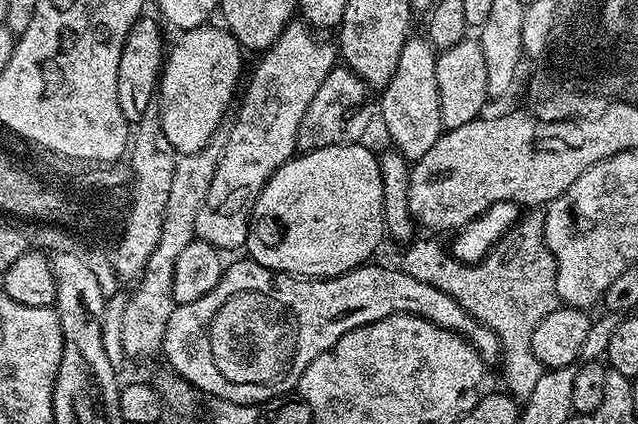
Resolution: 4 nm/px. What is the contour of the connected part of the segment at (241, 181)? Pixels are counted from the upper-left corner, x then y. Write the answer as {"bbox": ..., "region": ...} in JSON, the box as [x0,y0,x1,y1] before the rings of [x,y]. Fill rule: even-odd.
{"bbox":[195,21,339,253],"region":[[[294,21],[279,33],[279,41],[271,45],[260,56],[253,76],[248,76],[239,99],[239,106],[228,124],[229,136],[227,145],[219,157],[219,165],[215,169],[215,177],[211,177],[211,189],[207,189],[207,201],[203,201],[203,209],[199,209],[199,217],[195,217],[195,236],[205,243],[216,247],[222,253],[228,253],[238,247],[244,248],[249,236],[249,219],[253,216],[253,206],[259,193],[267,185],[267,181],[297,151],[297,134],[299,121],[303,121],[303,113],[307,113],[307,105],[319,93],[319,85],[339,63],[339,47],[336,42],[328,43],[328,38],[314,33],[304,21]]]}

